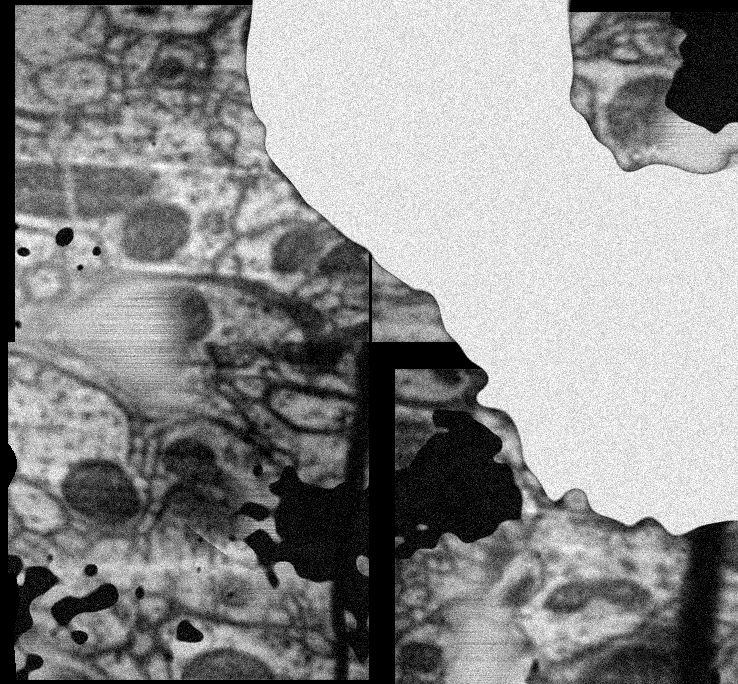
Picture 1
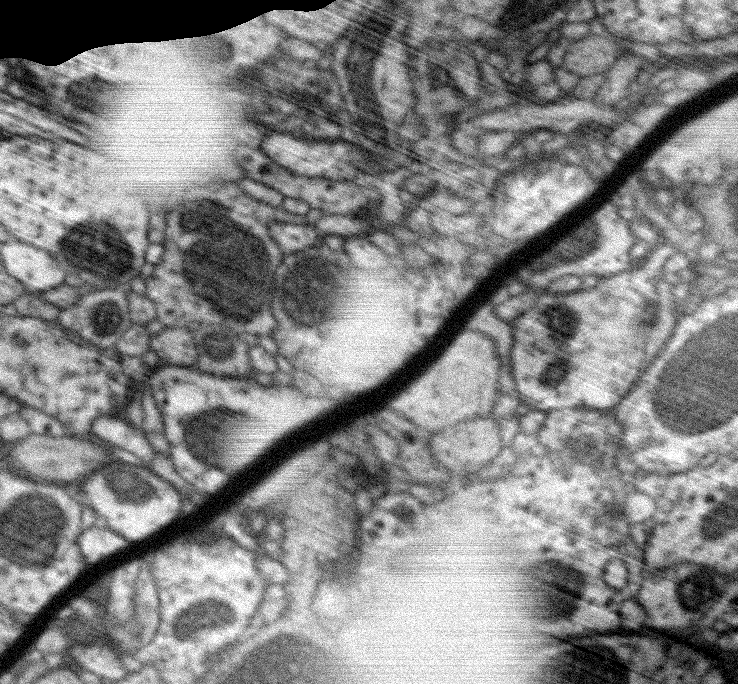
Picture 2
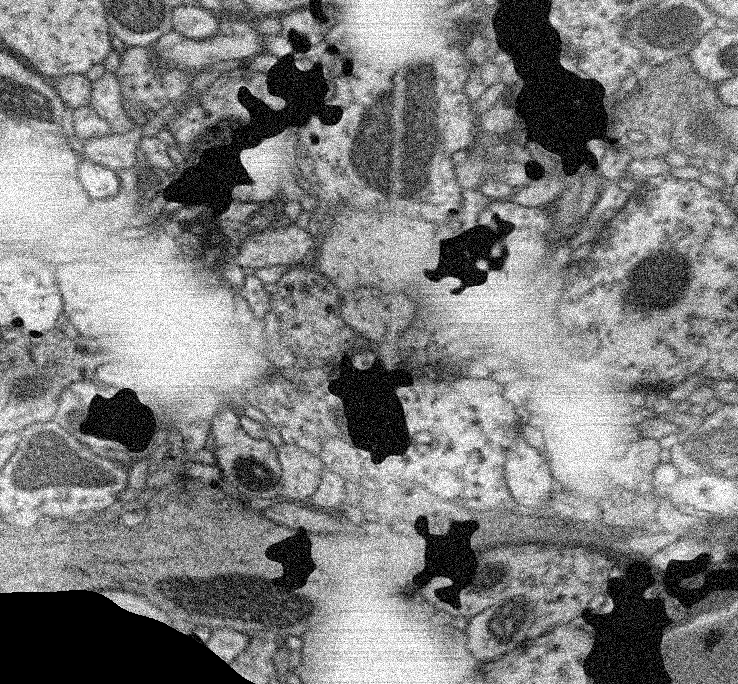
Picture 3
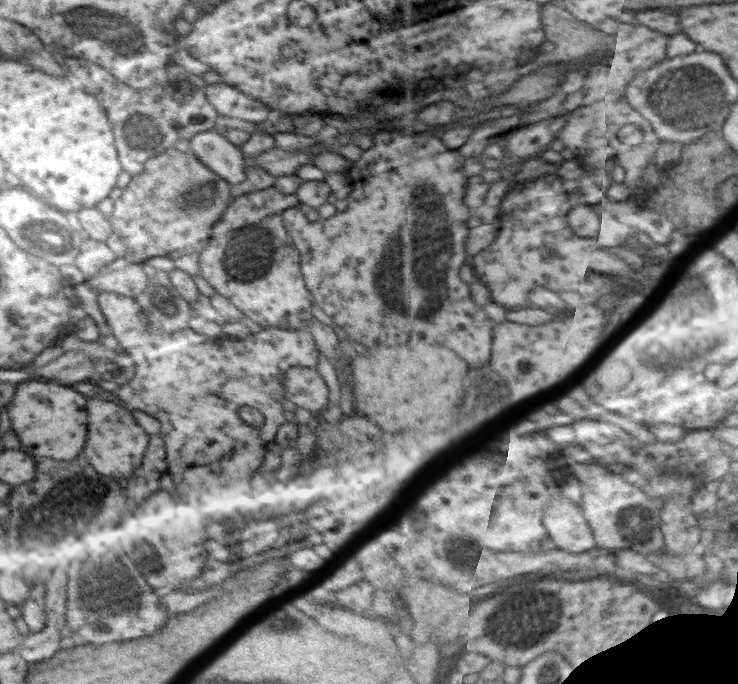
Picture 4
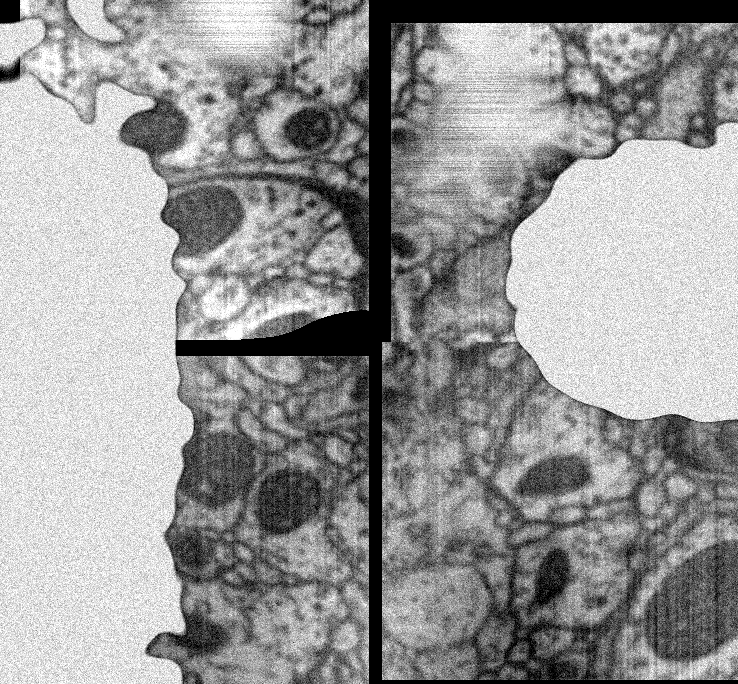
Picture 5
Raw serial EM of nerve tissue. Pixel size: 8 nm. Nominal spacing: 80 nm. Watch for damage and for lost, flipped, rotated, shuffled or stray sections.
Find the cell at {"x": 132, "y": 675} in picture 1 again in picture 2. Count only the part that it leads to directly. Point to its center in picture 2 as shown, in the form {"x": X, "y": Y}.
{"x": 115, "y": 430}

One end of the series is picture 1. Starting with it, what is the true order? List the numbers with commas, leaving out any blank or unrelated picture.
1, 2, 5, 4, 3

